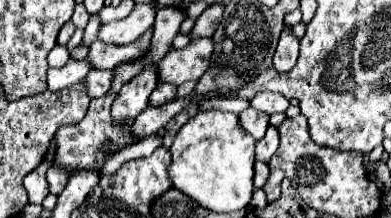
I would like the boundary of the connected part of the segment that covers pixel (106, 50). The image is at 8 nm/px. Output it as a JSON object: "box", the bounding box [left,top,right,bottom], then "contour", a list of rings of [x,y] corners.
{"box":[86,30,152,70],"contour":[[[148,30],[146,36],[142,36],[142,40],[136,40],[134,44],[128,44],[128,46],[112,46],[96,40],[94,44],[90,44],[86,60],[92,64],[92,68],[112,70],[120,62],[130,62],[144,56],[146,46],[150,44],[150,36],[152,36],[152,30]]]}

